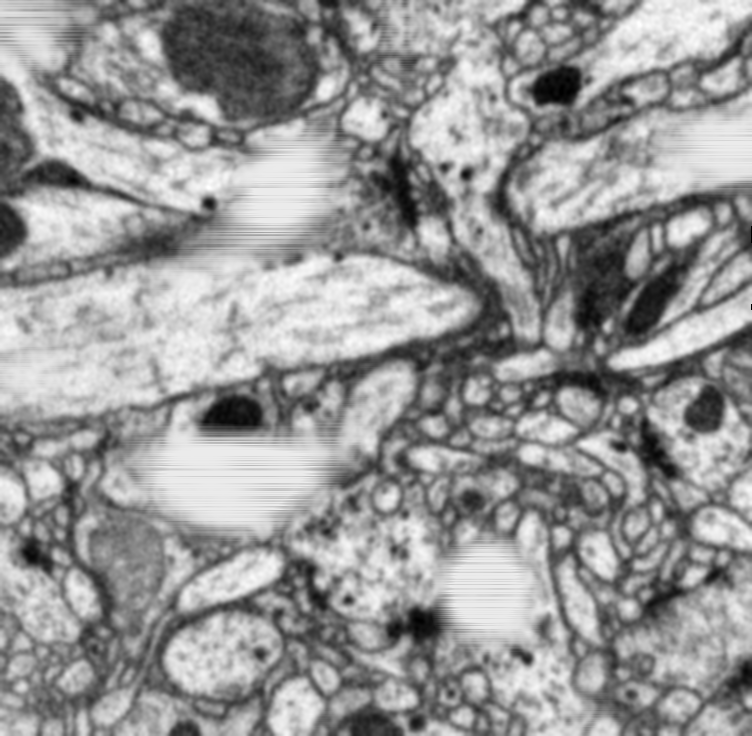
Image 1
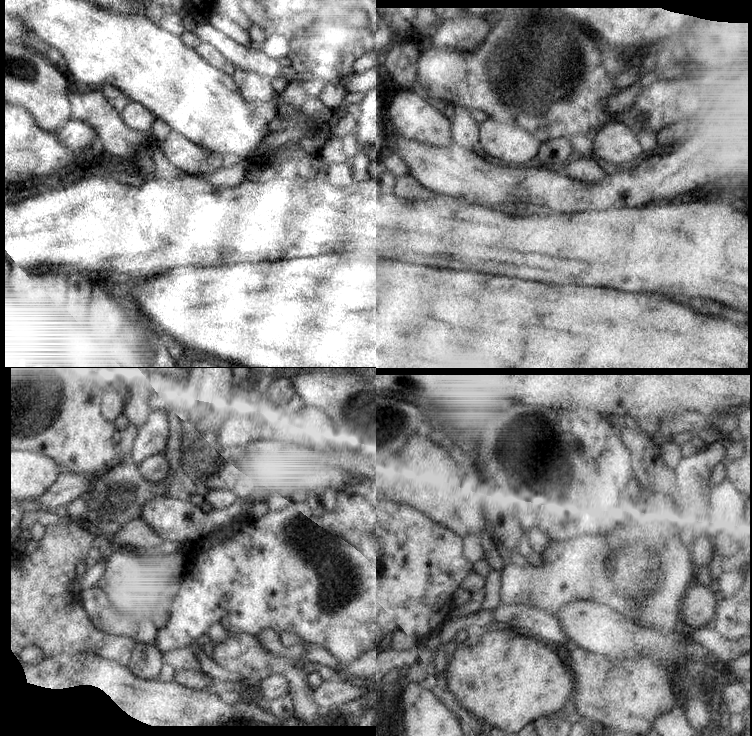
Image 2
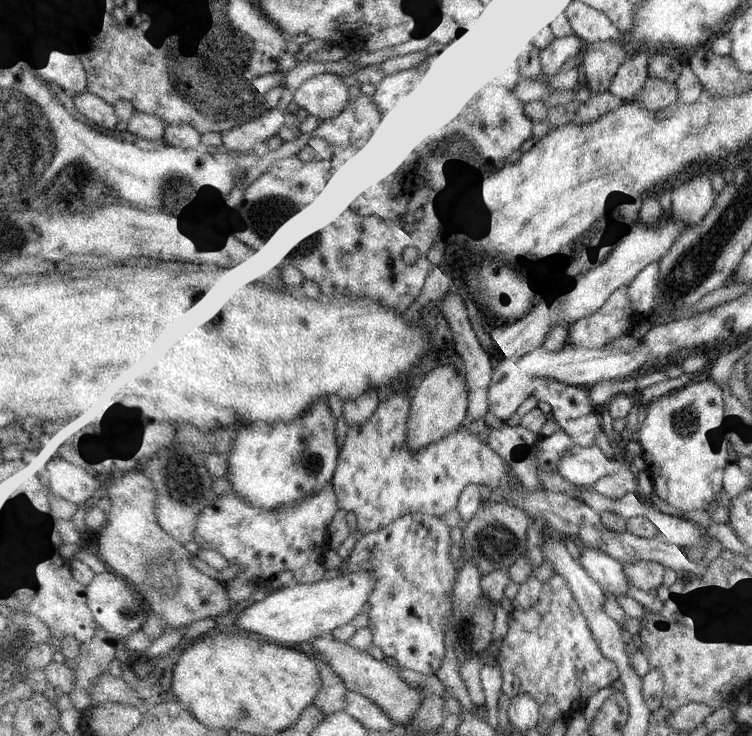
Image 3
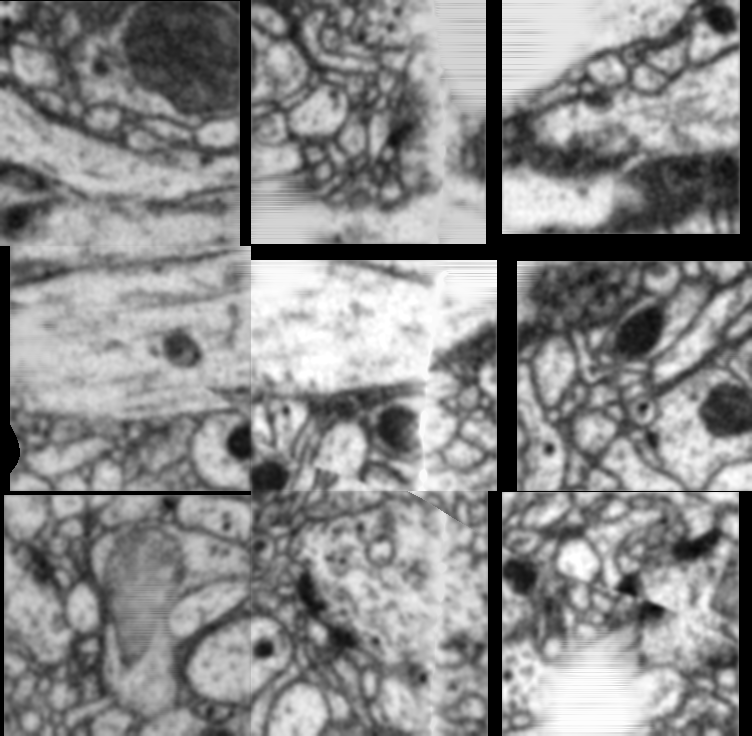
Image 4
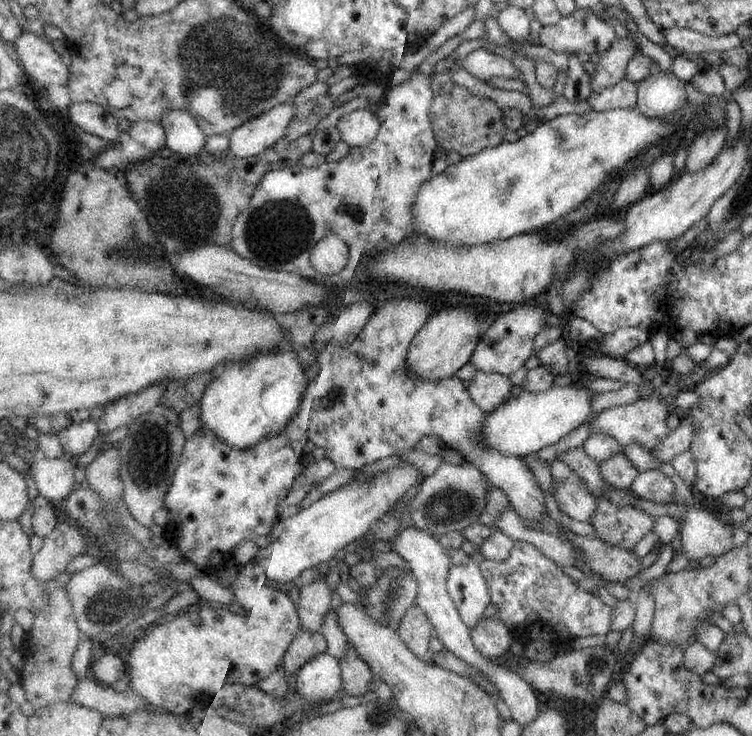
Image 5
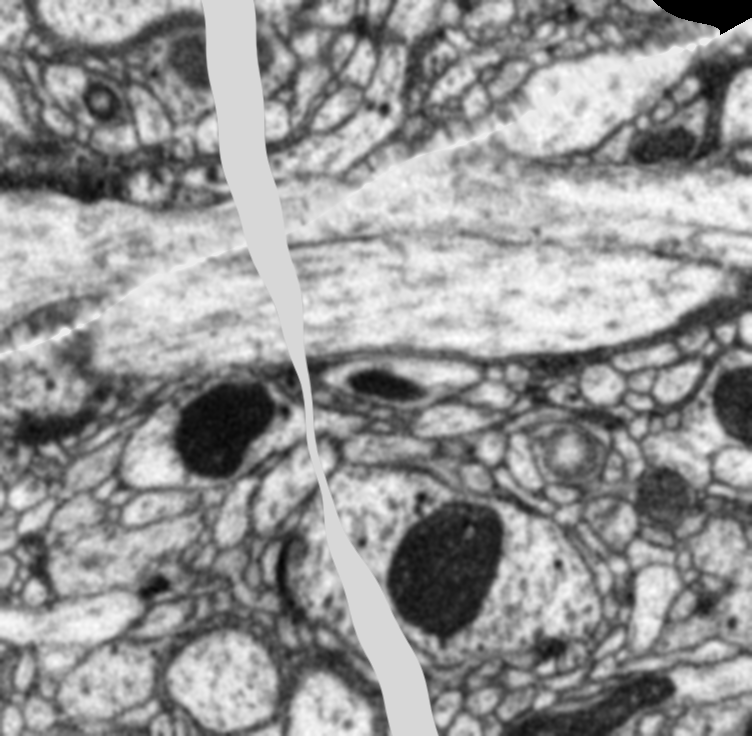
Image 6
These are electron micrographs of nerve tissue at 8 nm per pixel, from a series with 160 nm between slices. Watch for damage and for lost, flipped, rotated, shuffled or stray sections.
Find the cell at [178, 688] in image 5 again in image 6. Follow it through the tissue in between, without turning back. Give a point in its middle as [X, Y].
[226, 682]

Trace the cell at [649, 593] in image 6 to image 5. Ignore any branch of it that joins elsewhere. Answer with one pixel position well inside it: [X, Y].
[572, 495]

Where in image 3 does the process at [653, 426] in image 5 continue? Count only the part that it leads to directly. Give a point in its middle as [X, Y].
[584, 467]

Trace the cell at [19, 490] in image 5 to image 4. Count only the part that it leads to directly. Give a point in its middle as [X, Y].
[24, 506]

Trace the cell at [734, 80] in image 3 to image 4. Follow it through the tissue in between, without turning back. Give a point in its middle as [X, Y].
[671, 59]

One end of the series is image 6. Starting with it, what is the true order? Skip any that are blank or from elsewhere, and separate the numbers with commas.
6, 2, 4, 1, 3, 5

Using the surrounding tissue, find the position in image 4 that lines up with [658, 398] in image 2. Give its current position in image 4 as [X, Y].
[140, 394]

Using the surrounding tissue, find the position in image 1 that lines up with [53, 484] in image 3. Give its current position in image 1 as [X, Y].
[34, 477]

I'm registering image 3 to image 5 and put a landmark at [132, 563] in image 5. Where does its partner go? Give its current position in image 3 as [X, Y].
[168, 576]

